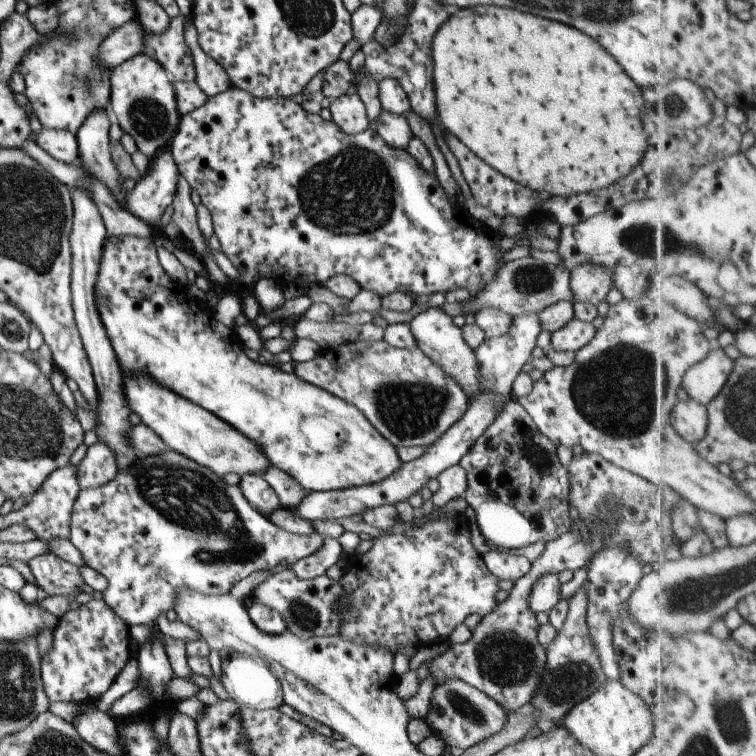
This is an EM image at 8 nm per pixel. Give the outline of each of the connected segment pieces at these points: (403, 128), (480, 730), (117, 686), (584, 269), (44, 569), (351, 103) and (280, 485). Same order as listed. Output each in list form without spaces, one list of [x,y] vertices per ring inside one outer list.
[[[382,111],[374,127],[386,144],[394,148],[405,149],[408,142],[414,138],[408,120],[403,115],[390,114]]]
[[[452,678],[437,684],[431,695],[429,711],[424,720],[455,753],[488,740],[490,736],[498,734],[506,724],[507,712],[502,706],[496,704],[492,697],[462,680]]]
[[[132,656],[123,668],[123,671],[116,677],[112,686],[97,701],[93,702],[96,709],[107,713],[114,702],[124,696],[126,692],[136,688],[138,682],[140,682],[140,668],[138,668],[136,656]]]
[[[596,264],[578,266],[570,272],[570,290],[574,294],[574,303],[583,302],[596,307],[606,301],[613,284],[612,270]]]
[[[52,552],[41,554],[27,562],[36,586],[48,596],[68,596],[86,590],[80,568]]]
[[[355,91],[331,99],[329,109],[333,122],[346,134],[360,134],[370,125],[364,103]]]
[[[274,465],[261,475],[272,486],[281,506],[286,509],[294,510],[308,496],[308,492],[292,476],[288,476],[288,473]]]

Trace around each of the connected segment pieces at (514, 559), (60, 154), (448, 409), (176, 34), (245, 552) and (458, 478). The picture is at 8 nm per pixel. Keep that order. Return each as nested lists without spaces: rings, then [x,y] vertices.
[[[490,550],[482,555],[486,568],[500,580],[517,581],[531,568],[531,561],[525,556],[509,554],[506,551]]]
[[[41,128],[32,139],[48,156],[69,165],[80,164],[78,141],[68,129]]]
[[[358,340],[319,352],[315,358],[292,361],[294,374],[322,390],[353,404],[372,426],[397,449],[429,447],[469,407],[458,382],[436,366],[420,347],[400,348],[381,341]]]
[[[182,14],[174,18],[168,30],[162,34],[152,34],[152,32],[142,30],[144,50],[153,52],[156,60],[164,67],[172,81],[192,82],[197,75],[191,44],[184,40],[186,20],[187,17]]]
[[[172,449],[162,452],[160,456],[138,455],[136,462],[134,462],[132,466],[128,466],[126,470],[117,472],[114,480],[108,482],[106,486],[80,490],[72,509],[69,539],[72,541],[72,544],[80,550],[86,566],[98,570],[98,572],[108,580],[108,588],[106,592],[102,594],[103,601],[112,609],[112,612],[115,612],[130,627],[154,625],[156,618],[158,618],[160,614],[164,614],[164,612],[166,613],[168,610],[174,608],[174,600],[176,600],[178,592],[184,590],[184,588],[186,588],[186,590],[192,590],[192,592],[206,594],[206,596],[226,595],[230,593],[234,584],[238,584],[240,580],[250,576],[253,572],[270,572],[279,566],[291,567],[299,560],[318,552],[318,550],[322,548],[322,544],[324,544],[324,537],[316,531],[314,534],[306,536],[280,530],[276,524],[272,524],[267,516],[258,512],[248,500],[244,498],[239,487],[226,484],[223,477],[219,477],[209,468],[194,462],[194,460]]]
[[[454,464],[440,472],[437,476],[440,490],[433,494],[432,502],[434,509],[441,508],[448,504],[450,500],[463,496],[468,486],[468,477],[460,464]]]

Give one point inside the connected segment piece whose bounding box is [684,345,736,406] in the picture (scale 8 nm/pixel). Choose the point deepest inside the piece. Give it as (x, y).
(706, 381)

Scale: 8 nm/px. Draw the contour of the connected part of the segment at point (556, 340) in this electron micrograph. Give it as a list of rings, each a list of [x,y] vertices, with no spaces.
[[[572,319],[566,326],[551,334],[551,344],[548,349],[558,351],[572,351],[577,353],[596,336],[597,329],[592,323]]]

